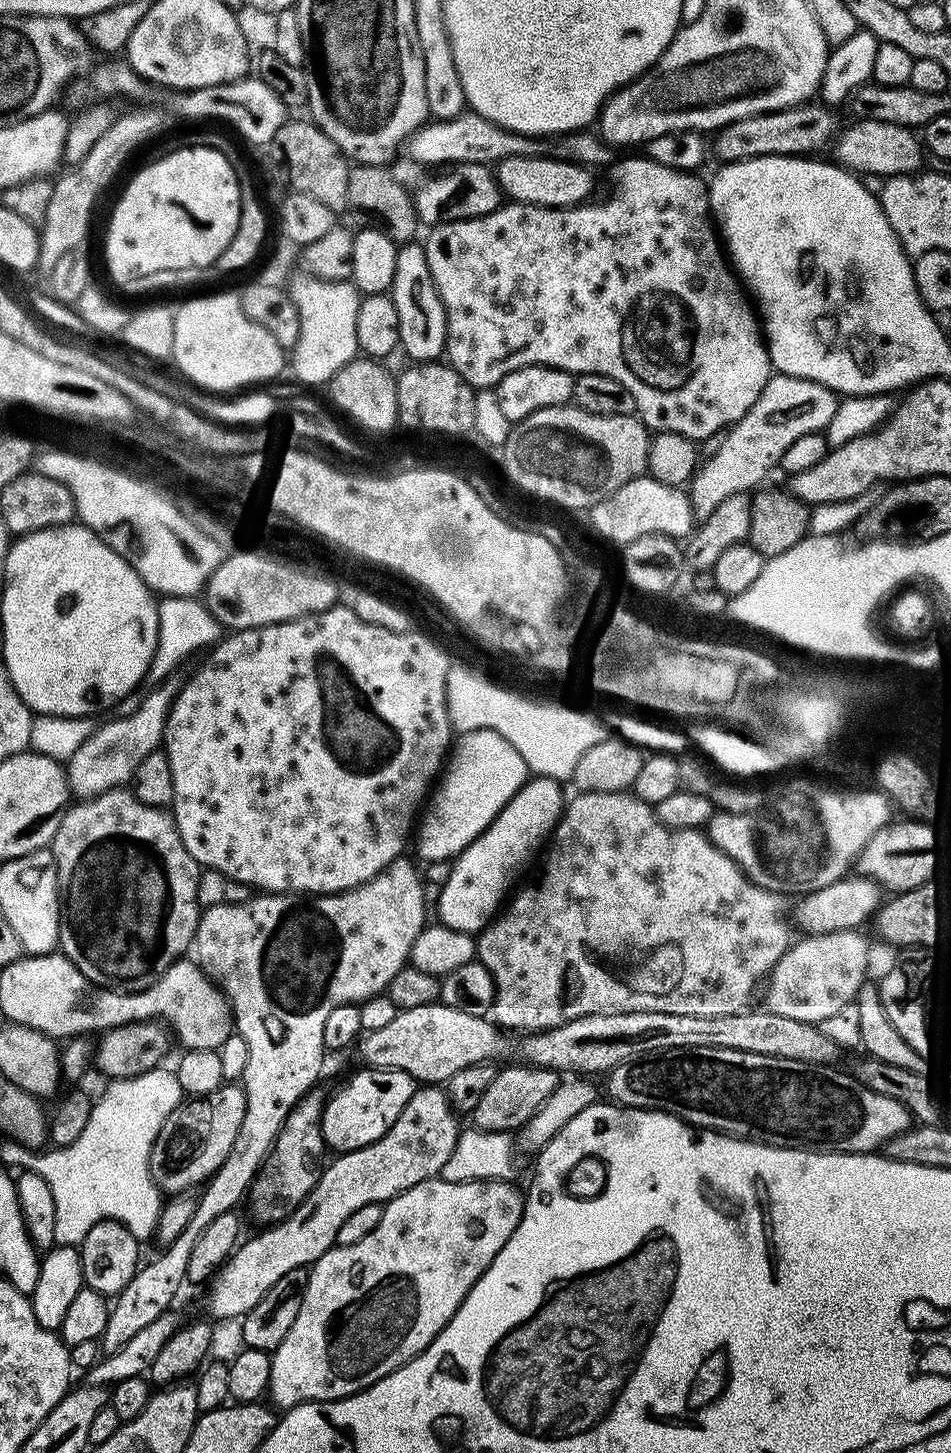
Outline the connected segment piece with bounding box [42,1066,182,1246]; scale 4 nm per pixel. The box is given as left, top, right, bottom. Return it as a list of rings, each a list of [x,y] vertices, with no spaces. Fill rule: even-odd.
[[[171,1067],[152,1068],[146,1074],[113,1080],[92,1105],[90,1122],[78,1142],[53,1151],[52,1160],[42,1165],[54,1190],[58,1222],[56,1244],[79,1245],[98,1222],[117,1220],[125,1224],[138,1241],[147,1241],[156,1230],[162,1207],[162,1193],[148,1169],[154,1142],[164,1119],[182,1103],[180,1083]]]

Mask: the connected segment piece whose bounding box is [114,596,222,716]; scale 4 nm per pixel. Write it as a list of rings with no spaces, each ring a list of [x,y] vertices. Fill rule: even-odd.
[[[170,596],[157,603],[156,613],[158,614],[158,642],[154,650],[154,658],[150,658],[150,666],[144,675],[143,686],[126,694],[126,698],[122,698],[114,705],[116,716],[134,714],[134,710],[140,708],[140,703],[144,701],[148,691],[173,675],[177,671],[176,667],[183,660],[190,659],[195,652],[203,653],[211,649],[221,639],[222,626],[216,621],[203,599],[191,596]]]

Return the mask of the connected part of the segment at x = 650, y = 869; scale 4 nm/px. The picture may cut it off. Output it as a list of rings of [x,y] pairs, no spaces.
[[[631,791],[627,792],[580,792],[576,797],[569,799],[564,806],[564,812],[560,815],[560,821],[556,824],[556,829],[552,831],[550,843],[547,845],[546,853],[548,857],[544,860],[544,869],[540,872],[540,877],[533,884],[528,884],[520,893],[517,891],[511,897],[510,903],[489,923],[483,932],[479,933],[476,940],[476,954],[481,964],[486,966],[486,970],[490,970],[490,974],[496,983],[496,997],[492,1003],[490,1013],[491,1019],[495,1021],[499,1027],[505,1030],[511,1030],[516,1034],[527,1034],[529,1032],[544,1032],[548,1028],[557,1028],[577,1018],[586,1018],[590,1014],[630,1014],[631,1012],[661,1012],[662,1014],[686,1014],[693,1018],[722,1018],[728,1014],[738,1014],[745,1011],[749,1007],[748,1004],[752,1000],[752,991],[756,988],[756,983],[763,981],[772,968],[782,958],[782,954],[786,954],[786,950],[790,947],[790,939],[788,940],[788,924],[784,919],[789,919],[790,904],[788,904],[783,895],[779,892],[771,892],[762,886],[754,883],[743,870],[732,861],[722,850],[718,850],[718,846],[714,846],[707,838],[707,835],[700,830],[674,830],[668,828],[656,816],[655,807],[647,804],[645,800],[640,800]]]

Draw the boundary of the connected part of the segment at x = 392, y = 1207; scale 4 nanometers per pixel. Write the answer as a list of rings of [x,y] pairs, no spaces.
[[[442,1179],[423,1180],[418,1186],[398,1194],[392,1200],[384,1204],[382,1222],[362,1238],[362,1242],[353,1244],[341,1244],[333,1246],[322,1258],[318,1258],[311,1265],[308,1273],[308,1285],[306,1294],[302,1298],[302,1310],[298,1310],[298,1318],[294,1318],[294,1326],[290,1326],[290,1334],[282,1338],[282,1346],[271,1353],[272,1369],[270,1370],[270,1382],[268,1383],[267,1395],[272,1396],[271,1403],[277,1409],[287,1410],[299,1404],[308,1404],[312,1400],[341,1400],[347,1396],[353,1396],[368,1388],[374,1382],[386,1378],[394,1370],[398,1370],[406,1362],[410,1362],[419,1352],[426,1350],[430,1342],[451,1322],[453,1314],[462,1306],[466,1294],[482,1278],[482,1274],[494,1262],[498,1250],[510,1242],[514,1230],[520,1225],[520,1219],[524,1213],[524,1196],[515,1188],[515,1183],[506,1180],[471,1180],[455,1184]]]

